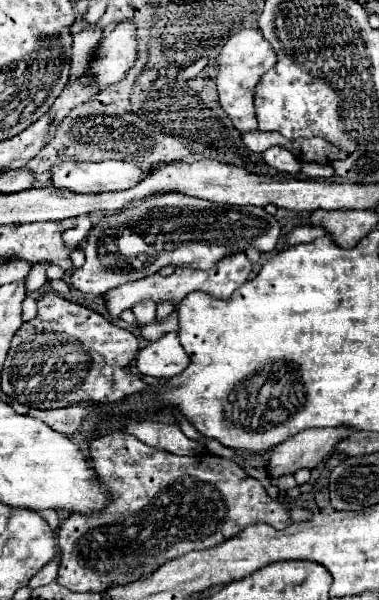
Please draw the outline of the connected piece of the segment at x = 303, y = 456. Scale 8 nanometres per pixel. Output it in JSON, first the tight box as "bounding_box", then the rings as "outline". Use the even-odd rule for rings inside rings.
{"bounding_box":[268,428,348,478],"outline":[[[310,428],[298,432],[294,438],[278,444],[268,460],[268,476],[280,478],[294,474],[302,468],[316,468],[330,452],[340,436],[346,436],[348,428]]]}

